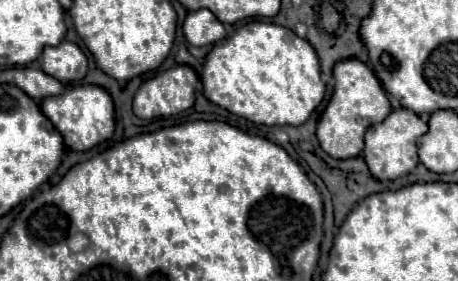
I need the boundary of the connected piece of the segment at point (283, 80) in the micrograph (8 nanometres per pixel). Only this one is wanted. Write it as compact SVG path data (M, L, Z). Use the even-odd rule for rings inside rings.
M250 21L242 25L232 37L212 47L204 63L202 87L212 103L258 125L302 125L324 99L320 63L312 45L298 37L292 29L266 21Z

